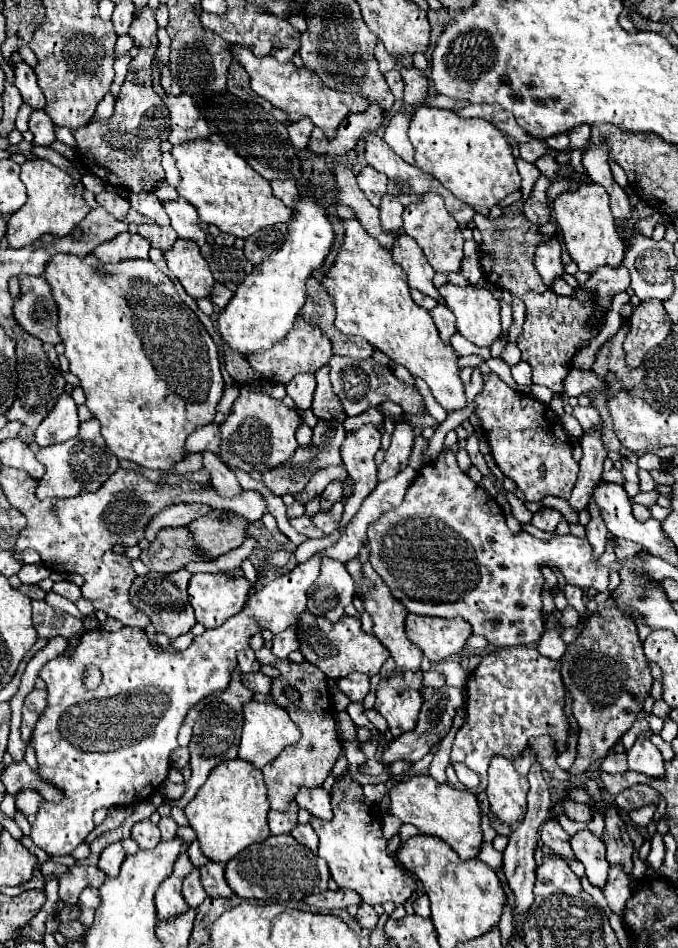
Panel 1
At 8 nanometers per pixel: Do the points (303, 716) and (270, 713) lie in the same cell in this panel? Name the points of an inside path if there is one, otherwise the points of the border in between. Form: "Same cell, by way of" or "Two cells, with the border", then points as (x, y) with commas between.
Two cells, with the border (262, 769), (266, 764), (274, 761), (286, 746), (295, 744), (301, 738), (300, 729), (290, 718), (287, 710), (274, 702)

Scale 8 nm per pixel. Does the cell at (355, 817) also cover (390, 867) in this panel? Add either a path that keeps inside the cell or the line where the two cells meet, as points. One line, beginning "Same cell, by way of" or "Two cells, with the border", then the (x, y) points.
Same cell, by way of (364, 843)

